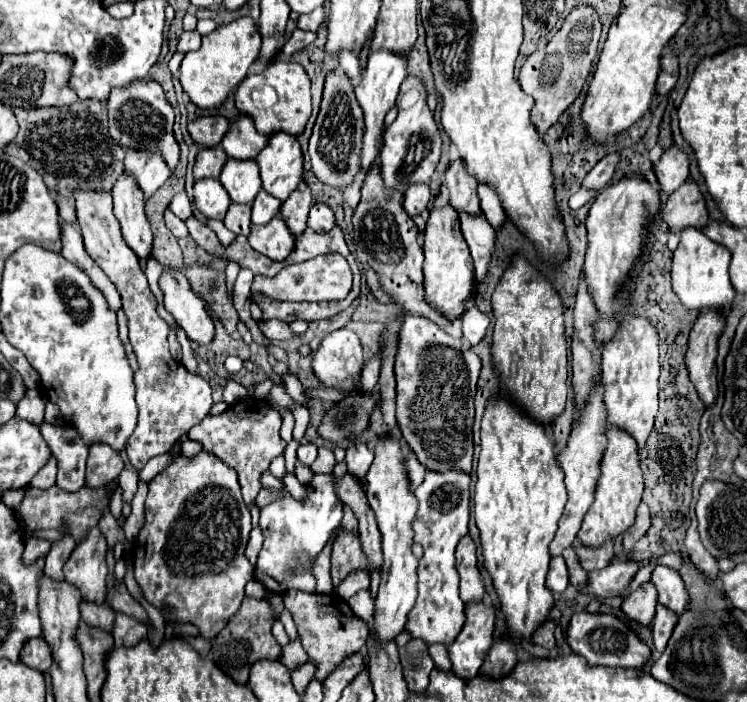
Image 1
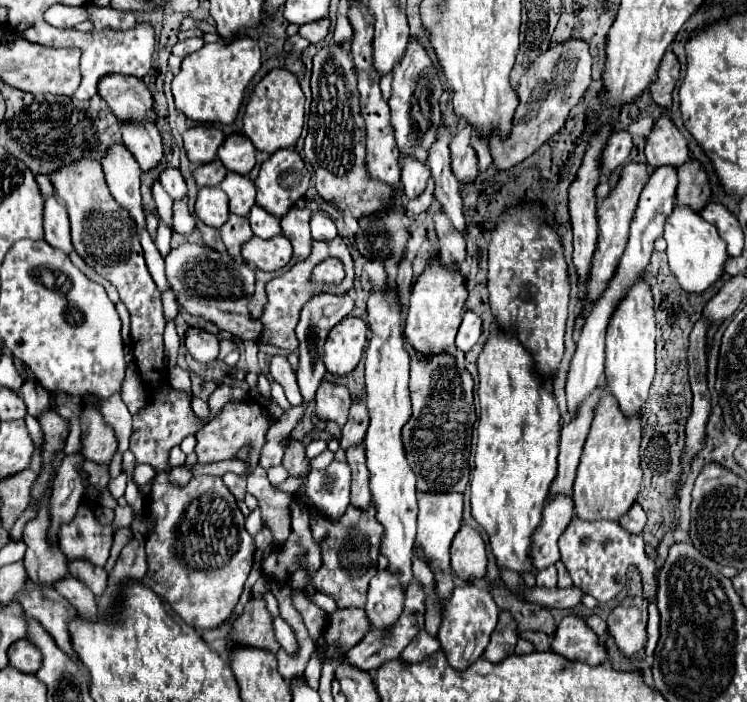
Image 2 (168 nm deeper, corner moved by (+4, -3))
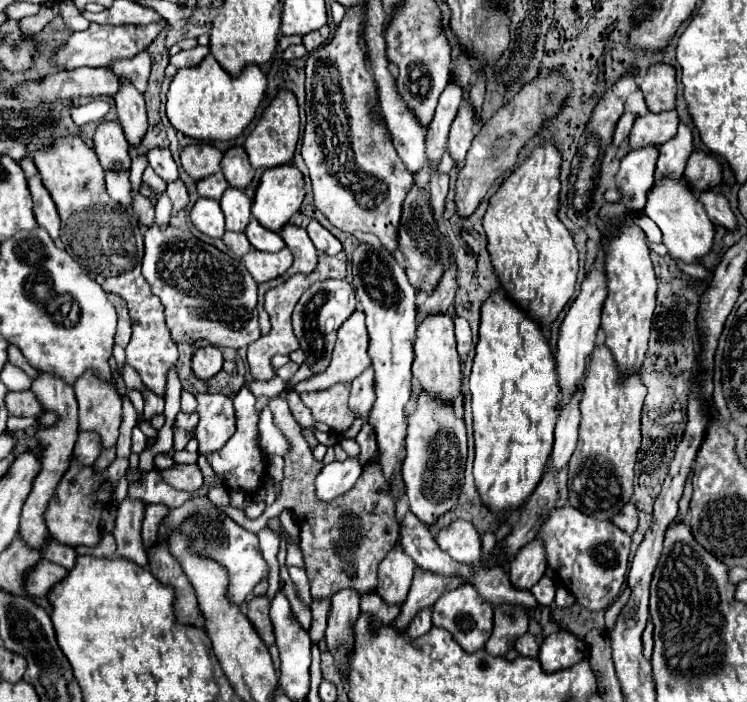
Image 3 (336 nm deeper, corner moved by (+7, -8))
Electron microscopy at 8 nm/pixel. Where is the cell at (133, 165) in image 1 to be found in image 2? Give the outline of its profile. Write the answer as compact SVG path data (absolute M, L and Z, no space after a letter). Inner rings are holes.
M121 123L123 143L133 153L141 169L147 173L163 157L161 135L153 123Z

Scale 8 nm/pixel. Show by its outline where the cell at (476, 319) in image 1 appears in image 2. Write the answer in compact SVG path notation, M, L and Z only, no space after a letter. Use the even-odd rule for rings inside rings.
M465 311L463 313L463 323L459 327L459 333L457 333L457 349L461 351L469 351L477 339L481 337L481 319L473 313L473 311Z

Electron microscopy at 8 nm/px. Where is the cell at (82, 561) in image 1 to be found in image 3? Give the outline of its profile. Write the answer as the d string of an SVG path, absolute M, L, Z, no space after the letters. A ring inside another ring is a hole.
M116 458L110 468L102 474L96 474L92 468L80 466L76 460L72 460L68 472L62 476L58 488L56 488L56 496L50 500L48 504L48 512L46 512L46 526L50 530L50 534L64 546L70 548L78 548L78 546L88 546L94 548L100 540L100 512L104 508L104 504L110 500L110 488L116 486L118 478L124 476L124 472L128 470L128 458Z

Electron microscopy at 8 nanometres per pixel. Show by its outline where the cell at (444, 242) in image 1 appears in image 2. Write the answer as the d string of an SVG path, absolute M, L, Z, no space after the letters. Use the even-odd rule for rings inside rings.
M435 263L427 265L425 273L419 277L419 281L413 287L409 309L407 309L405 339L409 347L419 351L421 355L449 353L455 343L457 329L461 325L461 315L465 311L465 299L467 299L465 279L461 277L459 271L449 271Z

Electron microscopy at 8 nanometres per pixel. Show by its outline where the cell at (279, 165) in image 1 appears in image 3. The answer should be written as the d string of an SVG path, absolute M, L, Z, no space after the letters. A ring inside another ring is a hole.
M292 164L266 170L252 202L254 218L272 232L278 232L304 200L304 176Z

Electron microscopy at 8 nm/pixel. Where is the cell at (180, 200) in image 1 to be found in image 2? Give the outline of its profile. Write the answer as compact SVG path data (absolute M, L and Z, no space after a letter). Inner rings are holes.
M167 167L161 175L159 175L161 185L165 187L165 191L173 197L173 199L181 199L187 195L187 187L185 187L185 179L181 175L181 171L177 167Z

